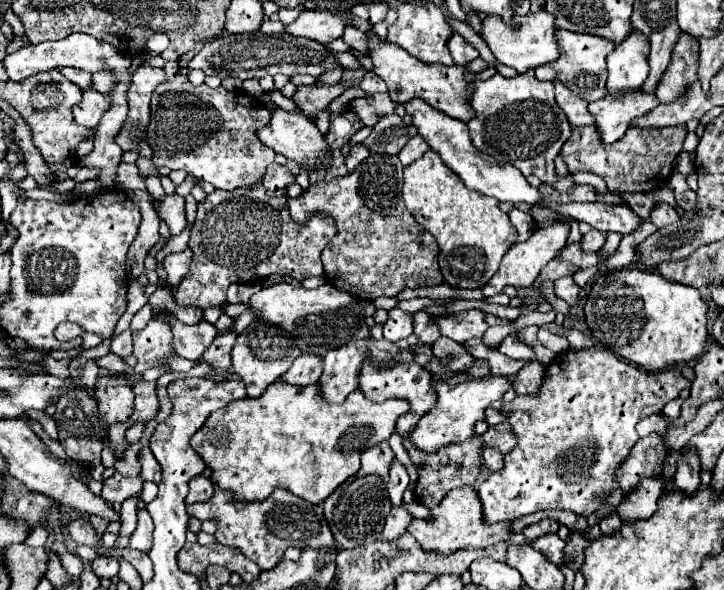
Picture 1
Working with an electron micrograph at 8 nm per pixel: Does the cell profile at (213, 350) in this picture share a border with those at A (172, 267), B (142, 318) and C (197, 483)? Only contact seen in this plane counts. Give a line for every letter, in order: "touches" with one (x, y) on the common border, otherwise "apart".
A: apart
B: apart
C: apart

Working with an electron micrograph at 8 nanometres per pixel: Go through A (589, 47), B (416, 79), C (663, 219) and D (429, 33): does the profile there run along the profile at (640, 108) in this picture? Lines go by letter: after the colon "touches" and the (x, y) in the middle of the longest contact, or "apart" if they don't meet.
A: touches (599, 98)
B: apart
C: apart
D: apart

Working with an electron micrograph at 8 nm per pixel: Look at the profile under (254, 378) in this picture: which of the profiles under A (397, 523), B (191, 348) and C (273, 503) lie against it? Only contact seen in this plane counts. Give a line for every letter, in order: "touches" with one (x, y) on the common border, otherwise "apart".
A: apart
B: apart
C: apart

